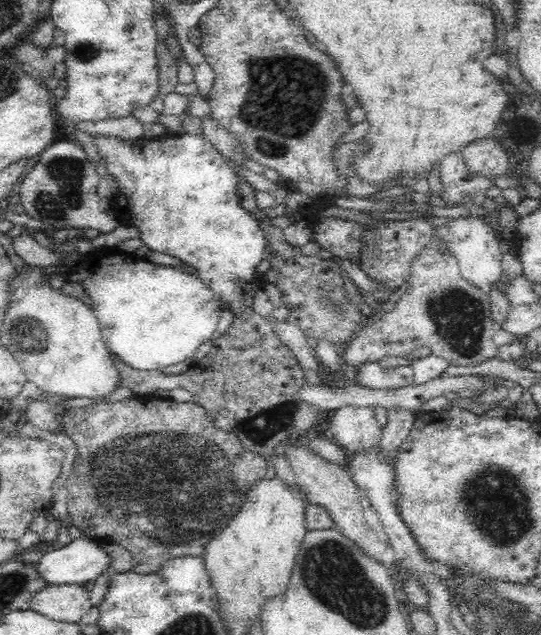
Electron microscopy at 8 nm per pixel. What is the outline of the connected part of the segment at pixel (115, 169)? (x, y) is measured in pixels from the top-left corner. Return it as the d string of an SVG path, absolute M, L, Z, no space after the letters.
M188 131L185 135L167 135L159 139L142 138L132 144L127 144L128 140L123 138L116 138L115 136L105 136L104 134L90 134L93 138L93 142L98 150L98 155L102 159L102 172L105 172L112 176L113 180L118 184L116 194L112 198L112 214L115 215L116 220L122 226L136 226L141 232L140 238L150 251L158 254L164 252L164 254L170 254L174 258L178 258L182 263L192 266L198 273L197 277L206 285L210 287L210 290L214 293L219 303L219 309L223 312L226 309L234 314L236 318L240 313L244 311L254 311L255 296L258 290L264 285L264 276L258 275L256 268L265 258L265 250L268 249L267 239L263 230L260 228L259 222L247 211L238 200L238 187L237 187L237 175L232 167L222 168L226 165L226 160L217 152L214 145L202 135L193 136Z

